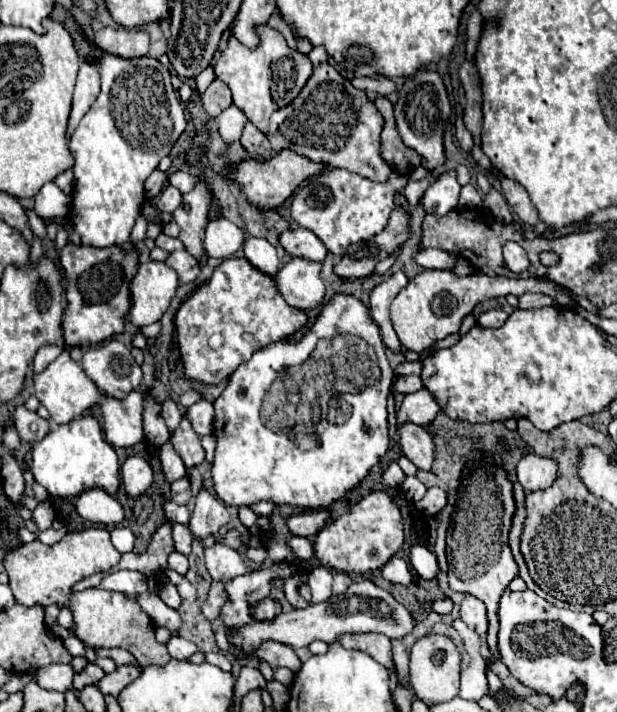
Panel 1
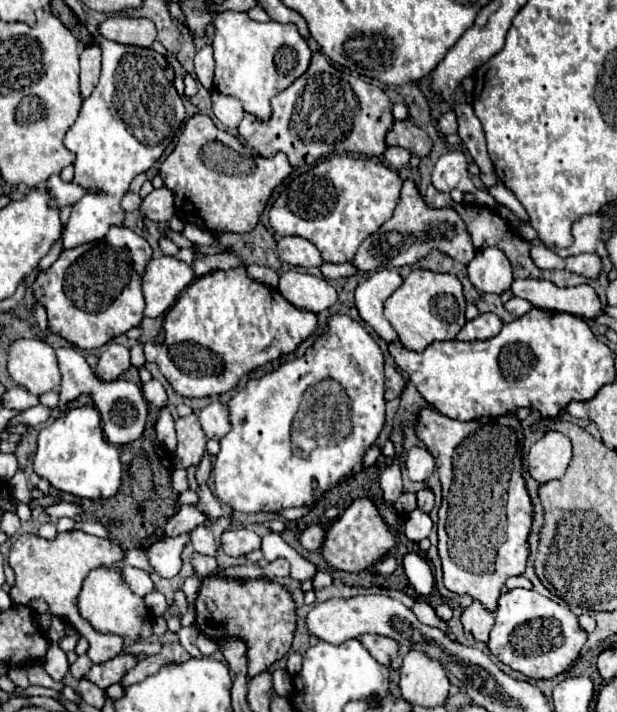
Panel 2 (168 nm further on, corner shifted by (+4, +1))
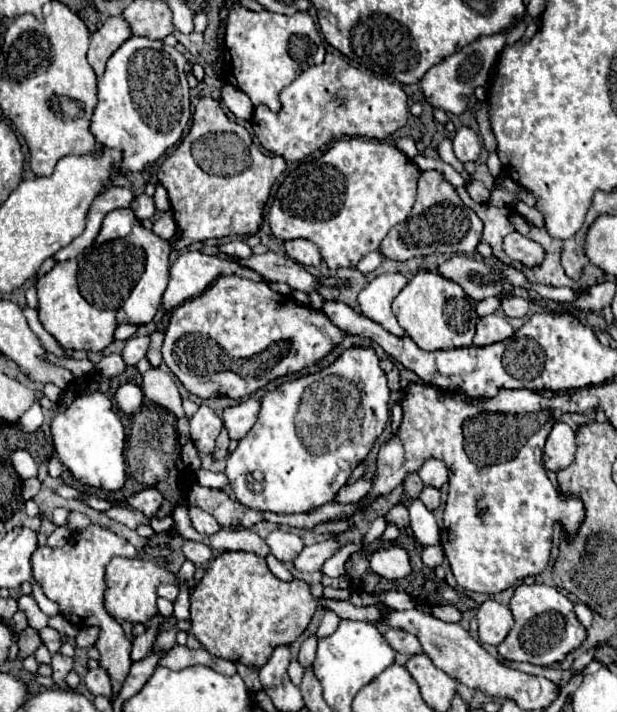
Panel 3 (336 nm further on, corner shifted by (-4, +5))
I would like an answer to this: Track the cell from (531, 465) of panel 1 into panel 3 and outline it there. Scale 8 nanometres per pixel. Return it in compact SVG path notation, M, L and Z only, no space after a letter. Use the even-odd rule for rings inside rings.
M555 423L543 451L545 469L557 472L568 467L573 462L575 453L575 431L567 423Z

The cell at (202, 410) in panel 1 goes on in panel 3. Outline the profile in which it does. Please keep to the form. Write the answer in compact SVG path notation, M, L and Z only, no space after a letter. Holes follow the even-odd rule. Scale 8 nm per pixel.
M245 399L233 407L225 407L219 413L223 427L227 429L231 439L245 437L245 433L253 427L253 421L257 421L257 409L259 409L257 399Z

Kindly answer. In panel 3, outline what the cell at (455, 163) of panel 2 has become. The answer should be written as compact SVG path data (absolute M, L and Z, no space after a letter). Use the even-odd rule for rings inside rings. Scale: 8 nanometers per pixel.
M469 127L457 129L457 133L453 137L453 151L455 151L455 157L461 163L475 161L479 157L479 151L481 151L479 135L473 129L469 129Z

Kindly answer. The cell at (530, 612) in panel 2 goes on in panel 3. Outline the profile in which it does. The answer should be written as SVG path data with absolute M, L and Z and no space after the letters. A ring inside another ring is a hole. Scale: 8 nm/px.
M519 585L511 597L509 609L513 613L515 625L497 645L501 657L509 661L527 661L533 665L553 665L561 663L571 651L575 651L587 637L585 627L579 623L573 603L561 595L555 587L547 585Z

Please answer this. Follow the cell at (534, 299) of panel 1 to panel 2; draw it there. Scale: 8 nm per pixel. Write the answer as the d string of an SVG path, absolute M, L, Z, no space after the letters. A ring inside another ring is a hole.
M511 297L511 299L505 303L505 309L507 309L513 317L523 317L523 315L531 309L531 303L525 301L525 299L519 299L519 297Z

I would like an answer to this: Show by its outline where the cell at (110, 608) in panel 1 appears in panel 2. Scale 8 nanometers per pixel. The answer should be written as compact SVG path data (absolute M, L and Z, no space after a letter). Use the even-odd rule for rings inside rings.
M117 565L97 567L87 575L79 595L79 611L93 625L93 629L101 633L115 633L131 639L151 635L151 611L145 607L143 599L135 595L129 585L125 585L125 579L121 577L121 567Z

